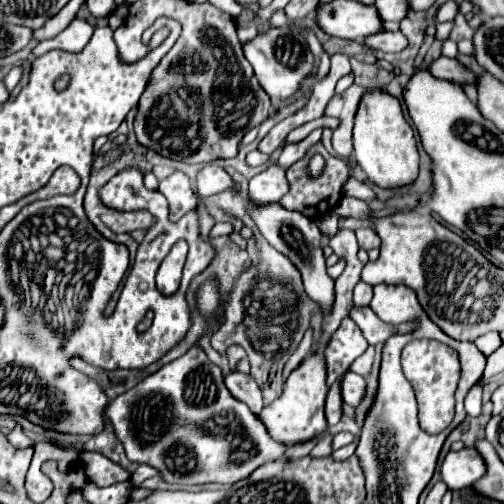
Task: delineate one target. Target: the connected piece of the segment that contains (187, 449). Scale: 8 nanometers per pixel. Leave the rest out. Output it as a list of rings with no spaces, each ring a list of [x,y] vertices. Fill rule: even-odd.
[[[194,346],[182,358],[162,366],[156,374],[116,396],[104,408],[104,414],[110,418],[128,460],[156,468],[168,484],[234,484],[248,478],[258,466],[282,458],[286,450],[284,444],[270,438],[260,418],[228,392],[222,370],[208,360],[200,346]],[[210,418],[212,424],[234,424],[240,426],[240,432],[250,432],[250,456],[246,458],[246,446],[234,446],[236,462],[230,462],[232,444],[202,428]]]

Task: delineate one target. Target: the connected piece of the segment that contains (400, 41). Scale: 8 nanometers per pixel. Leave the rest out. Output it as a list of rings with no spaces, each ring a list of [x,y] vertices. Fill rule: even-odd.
[[[396,30],[396,32],[378,32],[372,34],[364,40],[364,44],[372,50],[382,50],[382,52],[402,52],[408,46],[406,36]]]

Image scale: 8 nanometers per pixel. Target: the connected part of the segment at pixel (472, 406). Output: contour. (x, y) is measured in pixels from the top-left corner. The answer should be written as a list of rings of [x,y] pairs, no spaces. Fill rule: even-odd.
[[[476,384],[470,390],[470,394],[466,396],[464,404],[466,404],[466,412],[470,416],[480,416],[480,412],[482,412],[482,386],[480,384]]]

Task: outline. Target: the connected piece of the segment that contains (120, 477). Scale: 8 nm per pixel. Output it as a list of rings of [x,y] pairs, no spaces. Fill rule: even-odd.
[[[82,452],[82,460],[86,464],[86,474],[98,486],[112,486],[116,482],[130,480],[130,474],[122,466],[114,464],[100,452]]]

